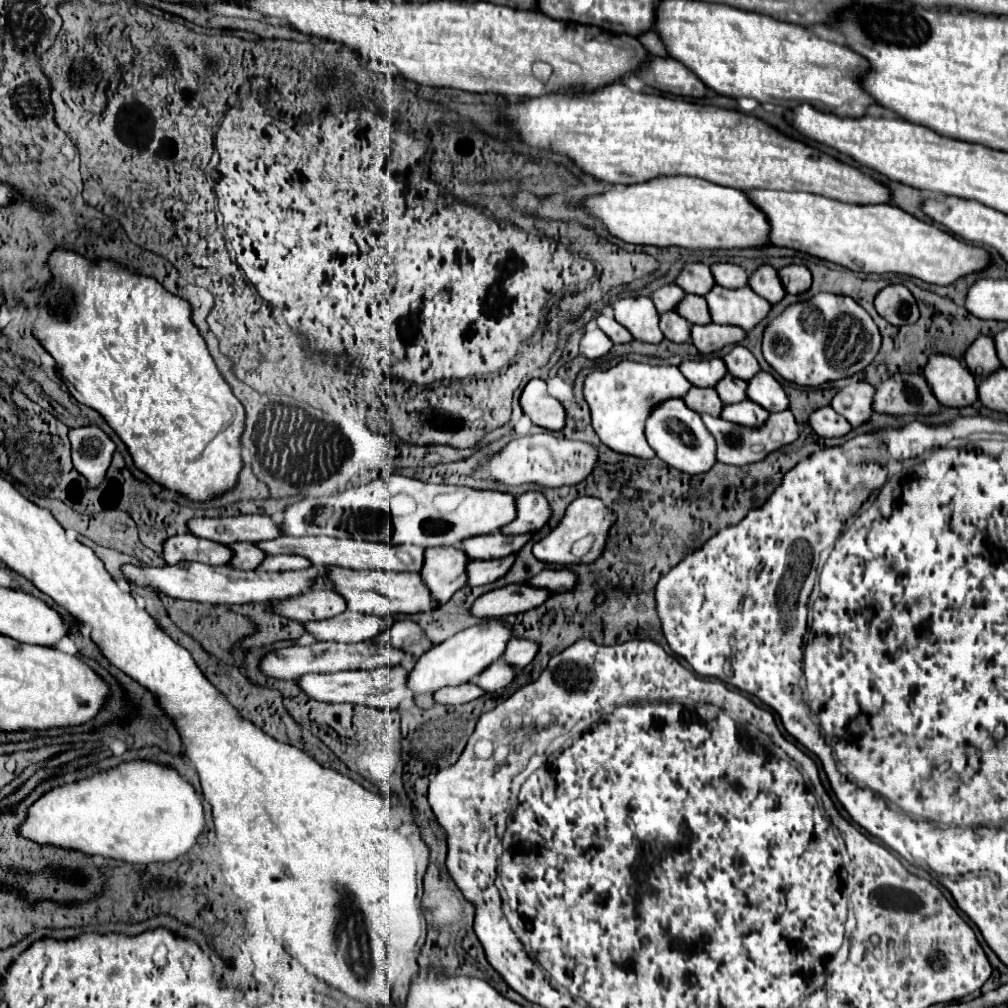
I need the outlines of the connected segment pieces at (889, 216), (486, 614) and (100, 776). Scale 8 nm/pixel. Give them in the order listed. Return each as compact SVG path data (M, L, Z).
M752 188L744 192L748 200L766 214L770 234L768 240L774 246L786 246L798 252L806 252L810 256L842 264L854 272L866 274L906 274L916 276L930 284L952 284L956 278L966 276L970 272L978 272L988 266L990 256L984 248L966 244L952 234L936 228L934 224L922 222L908 212L892 206L892 204L846 204L832 198L824 198L810 192L782 192L782 190L760 190Z
M508 584L492 590L474 600L470 614L476 618L504 618L510 614L526 612L540 606L548 598L548 592L540 588L528 588L528 584Z
M130 760L78 782L54 786L28 808L16 834L48 848L68 848L128 864L152 864L190 852L204 830L206 812L200 792L176 768L152 760Z

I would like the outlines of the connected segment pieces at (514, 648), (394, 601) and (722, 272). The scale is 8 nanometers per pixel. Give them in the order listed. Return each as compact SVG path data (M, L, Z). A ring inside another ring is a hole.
M510 640L506 644L502 660L506 664L522 670L524 666L528 666L532 662L536 652L538 652L538 648L536 648L536 644L532 644L532 640Z
M326 566L324 576L314 580L314 586L328 586L338 592L350 610L358 610L364 614L378 616L394 616L394 614L416 614L424 610L436 608L428 590L424 588L420 574L414 572L382 572L382 570L346 570L340 566Z
M730 262L712 264L712 276L724 288L742 288L748 282L748 274L738 264Z

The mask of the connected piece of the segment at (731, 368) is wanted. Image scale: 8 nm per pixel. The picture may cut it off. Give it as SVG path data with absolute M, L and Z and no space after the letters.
M736 344L722 360L726 362L728 372L736 378L742 378L742 380L750 380L760 370L760 366L758 366L756 358L752 356L752 352L746 350L740 344Z

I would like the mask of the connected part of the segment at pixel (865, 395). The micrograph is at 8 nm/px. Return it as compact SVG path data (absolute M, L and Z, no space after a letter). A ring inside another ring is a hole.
M854 382L836 392L832 398L832 408L844 416L852 426L860 426L862 422L870 420L872 414L872 392L874 386L868 382Z

